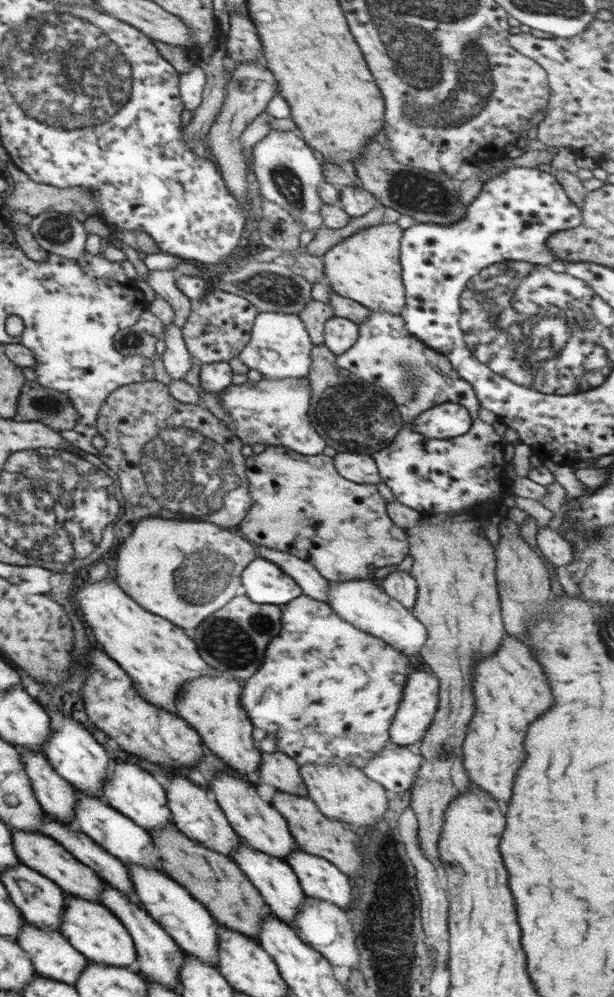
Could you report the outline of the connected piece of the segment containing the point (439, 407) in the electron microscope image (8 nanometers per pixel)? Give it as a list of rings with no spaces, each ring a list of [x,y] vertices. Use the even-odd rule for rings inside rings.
[[[444,402],[428,408],[406,426],[410,431],[428,438],[446,439],[468,432],[471,427],[471,416],[465,406],[456,402]]]

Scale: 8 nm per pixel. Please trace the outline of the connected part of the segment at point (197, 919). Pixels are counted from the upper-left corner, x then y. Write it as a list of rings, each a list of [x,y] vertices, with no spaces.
[[[125,864],[133,882],[140,905],[174,939],[184,953],[197,956],[202,964],[218,968],[219,924],[181,884],[172,880],[164,872],[148,867]]]

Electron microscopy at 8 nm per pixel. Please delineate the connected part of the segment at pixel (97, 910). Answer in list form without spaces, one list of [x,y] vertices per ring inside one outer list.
[[[70,895],[65,898],[64,916],[59,931],[66,940],[79,950],[91,963],[108,964],[118,968],[135,968],[137,952],[134,941],[121,920],[102,903],[80,899]]]

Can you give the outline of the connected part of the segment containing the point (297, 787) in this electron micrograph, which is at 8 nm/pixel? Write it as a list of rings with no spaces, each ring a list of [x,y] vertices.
[[[261,751],[262,766],[257,769],[256,785],[270,784],[278,791],[287,792],[301,797],[308,797],[303,778],[300,776],[300,766],[280,751]]]

